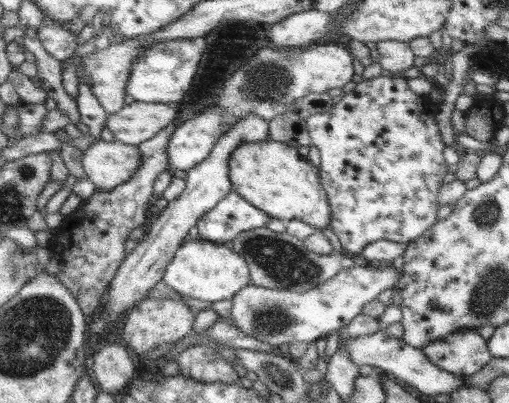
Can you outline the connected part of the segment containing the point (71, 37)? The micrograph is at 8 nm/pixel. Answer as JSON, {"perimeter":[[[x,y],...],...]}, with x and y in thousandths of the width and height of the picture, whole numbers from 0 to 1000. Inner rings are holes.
{"perimeter":[[[116,60],[81,62],[75,94],[88,129],[116,154],[138,144],[151,119],[151,84]]]}

